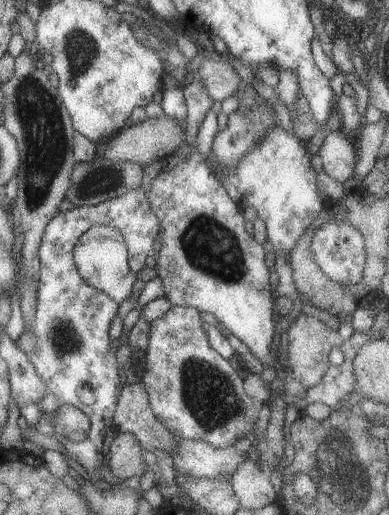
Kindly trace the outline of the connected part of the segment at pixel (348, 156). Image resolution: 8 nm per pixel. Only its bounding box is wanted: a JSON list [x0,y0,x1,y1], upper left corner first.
[317,130,356,182]

